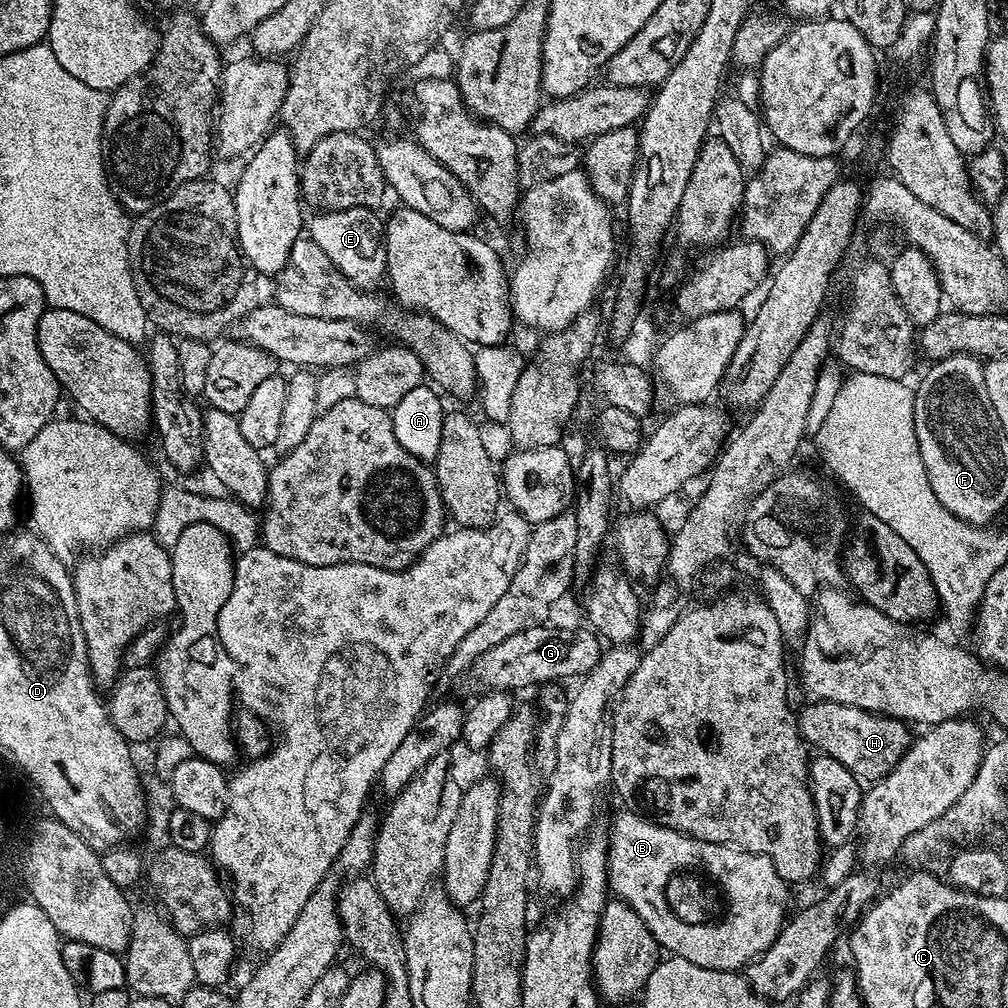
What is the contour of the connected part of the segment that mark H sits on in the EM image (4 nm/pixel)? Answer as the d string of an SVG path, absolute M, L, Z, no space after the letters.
M829 700L811 703L798 712L801 736L813 749L817 748L817 753L842 762L842 766L850 769L861 781L883 779L906 755L913 743L914 736L908 733L909 725L894 716L867 712L858 706L846 706Z

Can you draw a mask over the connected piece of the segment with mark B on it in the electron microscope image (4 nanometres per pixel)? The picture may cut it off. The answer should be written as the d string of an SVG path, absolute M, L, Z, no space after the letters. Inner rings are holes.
M623 810L616 816L612 824L612 833L607 833L608 878L610 888L619 899L627 902L636 911L638 918L646 922L646 926L660 944L665 953L680 957L686 962L694 962L694 966L702 966L710 970L735 972L753 963L769 946L776 941L780 931L784 929L784 899L788 896L789 885L778 874L774 862L757 852L742 850L726 850L709 840L696 840L675 826L657 824L653 819L636 810ZM692 860L704 860L712 868L712 872L720 872L720 880L728 884L727 896L732 896L732 920L724 924L724 928L684 928L684 924L676 924L672 916L668 916L668 908L664 908L664 896L660 896L660 884L668 880L668 872L676 868L676 864L692 864Z

